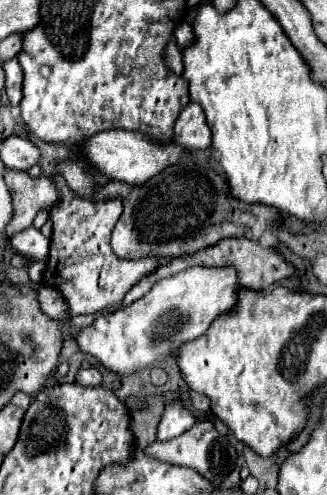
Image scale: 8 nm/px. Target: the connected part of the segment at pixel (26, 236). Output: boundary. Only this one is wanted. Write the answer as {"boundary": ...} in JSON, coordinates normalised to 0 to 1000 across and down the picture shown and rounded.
{"boundary":[[[104,457],[43,473],[31,481],[31,493],[49,509],[80,517],[92,529],[135,529],[147,517],[147,481]]]}

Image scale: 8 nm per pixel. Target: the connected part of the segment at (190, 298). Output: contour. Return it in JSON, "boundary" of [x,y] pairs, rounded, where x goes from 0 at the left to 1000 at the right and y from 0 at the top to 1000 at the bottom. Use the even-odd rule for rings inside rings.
{"boundary":[[[593,537],[520,562],[495,562],[453,594],[398,618],[300,634],[269,663],[239,671],[232,691],[257,715],[287,719],[330,747],[367,756],[440,743],[471,727],[502,727],[557,691],[624,679],[648,646],[716,618],[728,586],[716,554],[716,541]]]}

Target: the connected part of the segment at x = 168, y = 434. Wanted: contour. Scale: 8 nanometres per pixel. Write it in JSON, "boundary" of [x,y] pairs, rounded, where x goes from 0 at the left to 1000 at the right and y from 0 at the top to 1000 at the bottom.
{"boundary":[[[538,812],[538,816],[526,816],[502,828],[502,840],[483,857],[477,889],[508,893],[508,889],[526,889],[526,885],[544,885],[557,873],[581,869],[593,861],[593,853],[599,853],[599,840],[569,820]]]}

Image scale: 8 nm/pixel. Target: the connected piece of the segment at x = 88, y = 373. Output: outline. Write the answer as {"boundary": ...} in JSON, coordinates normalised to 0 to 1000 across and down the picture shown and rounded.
{"boundary":[[[294,743],[239,747],[239,756],[232,756],[232,776],[257,780],[257,784],[294,784],[294,780],[312,780],[312,756],[306,756]]]}

